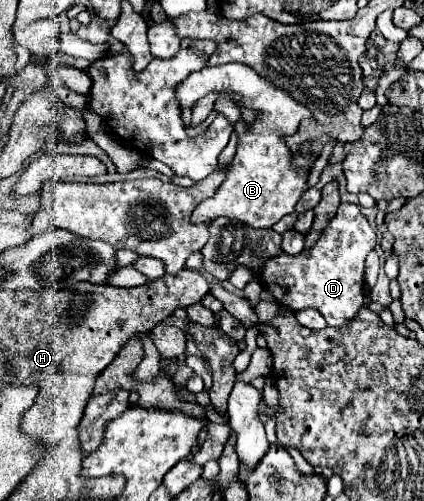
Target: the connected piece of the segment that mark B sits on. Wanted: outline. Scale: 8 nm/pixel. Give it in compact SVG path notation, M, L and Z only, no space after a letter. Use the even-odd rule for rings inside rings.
M221 65L221 67L203 67L201 71L191 73L179 87L177 87L177 101L181 107L193 107L193 103L209 95L213 91L231 91L239 93L245 107L251 107L257 111L257 119L251 127L245 127L245 123L237 121L237 133L239 133L239 147L237 155L227 169L225 181L217 189L217 193L199 203L191 215L191 223L205 223L215 217L227 217L237 219L241 223L247 223L249 227L271 227L281 217L295 211L295 203L299 197L307 191L307 175L311 167L295 169L291 165L291 153L283 139L287 135L293 135L301 123L301 119L311 117L311 111L307 107L299 105L295 99L291 99L283 89L277 89L267 79L257 75L247 65Z

